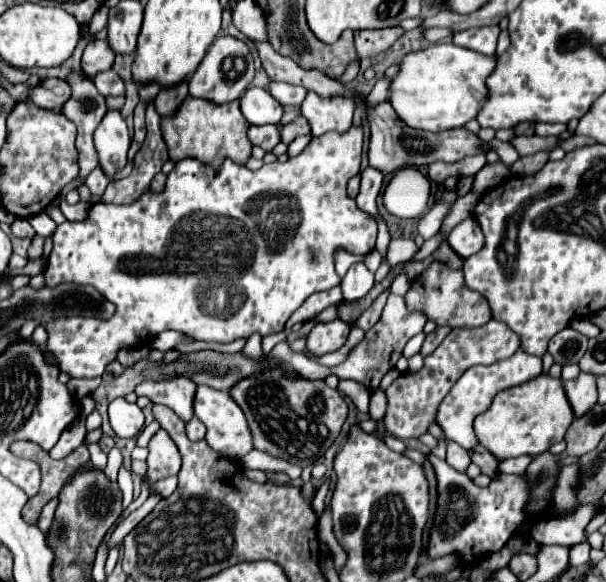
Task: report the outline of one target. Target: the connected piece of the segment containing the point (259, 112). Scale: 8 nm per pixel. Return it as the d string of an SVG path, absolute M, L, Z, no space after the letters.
M247 88L239 102L243 116L253 126L277 124L283 116L283 106L265 88Z

